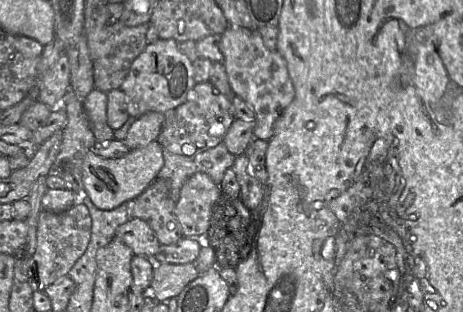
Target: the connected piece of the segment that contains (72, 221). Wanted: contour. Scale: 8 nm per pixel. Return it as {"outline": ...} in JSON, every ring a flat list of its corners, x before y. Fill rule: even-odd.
{"outline":[[76,203,62,212,42,210,38,219,36,250,31,258,29,282,33,291,44,291,59,278,68,275,84,254,91,238,91,216,88,208]]}

